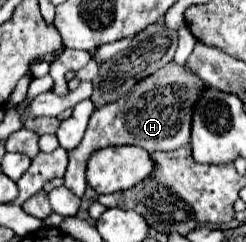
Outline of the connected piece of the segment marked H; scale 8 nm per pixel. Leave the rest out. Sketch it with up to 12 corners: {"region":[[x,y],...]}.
{"region":[[170,62],[128,98],[96,110],[68,152],[64,186],[78,198],[100,148],[152,154],[188,144],[208,84]]}

